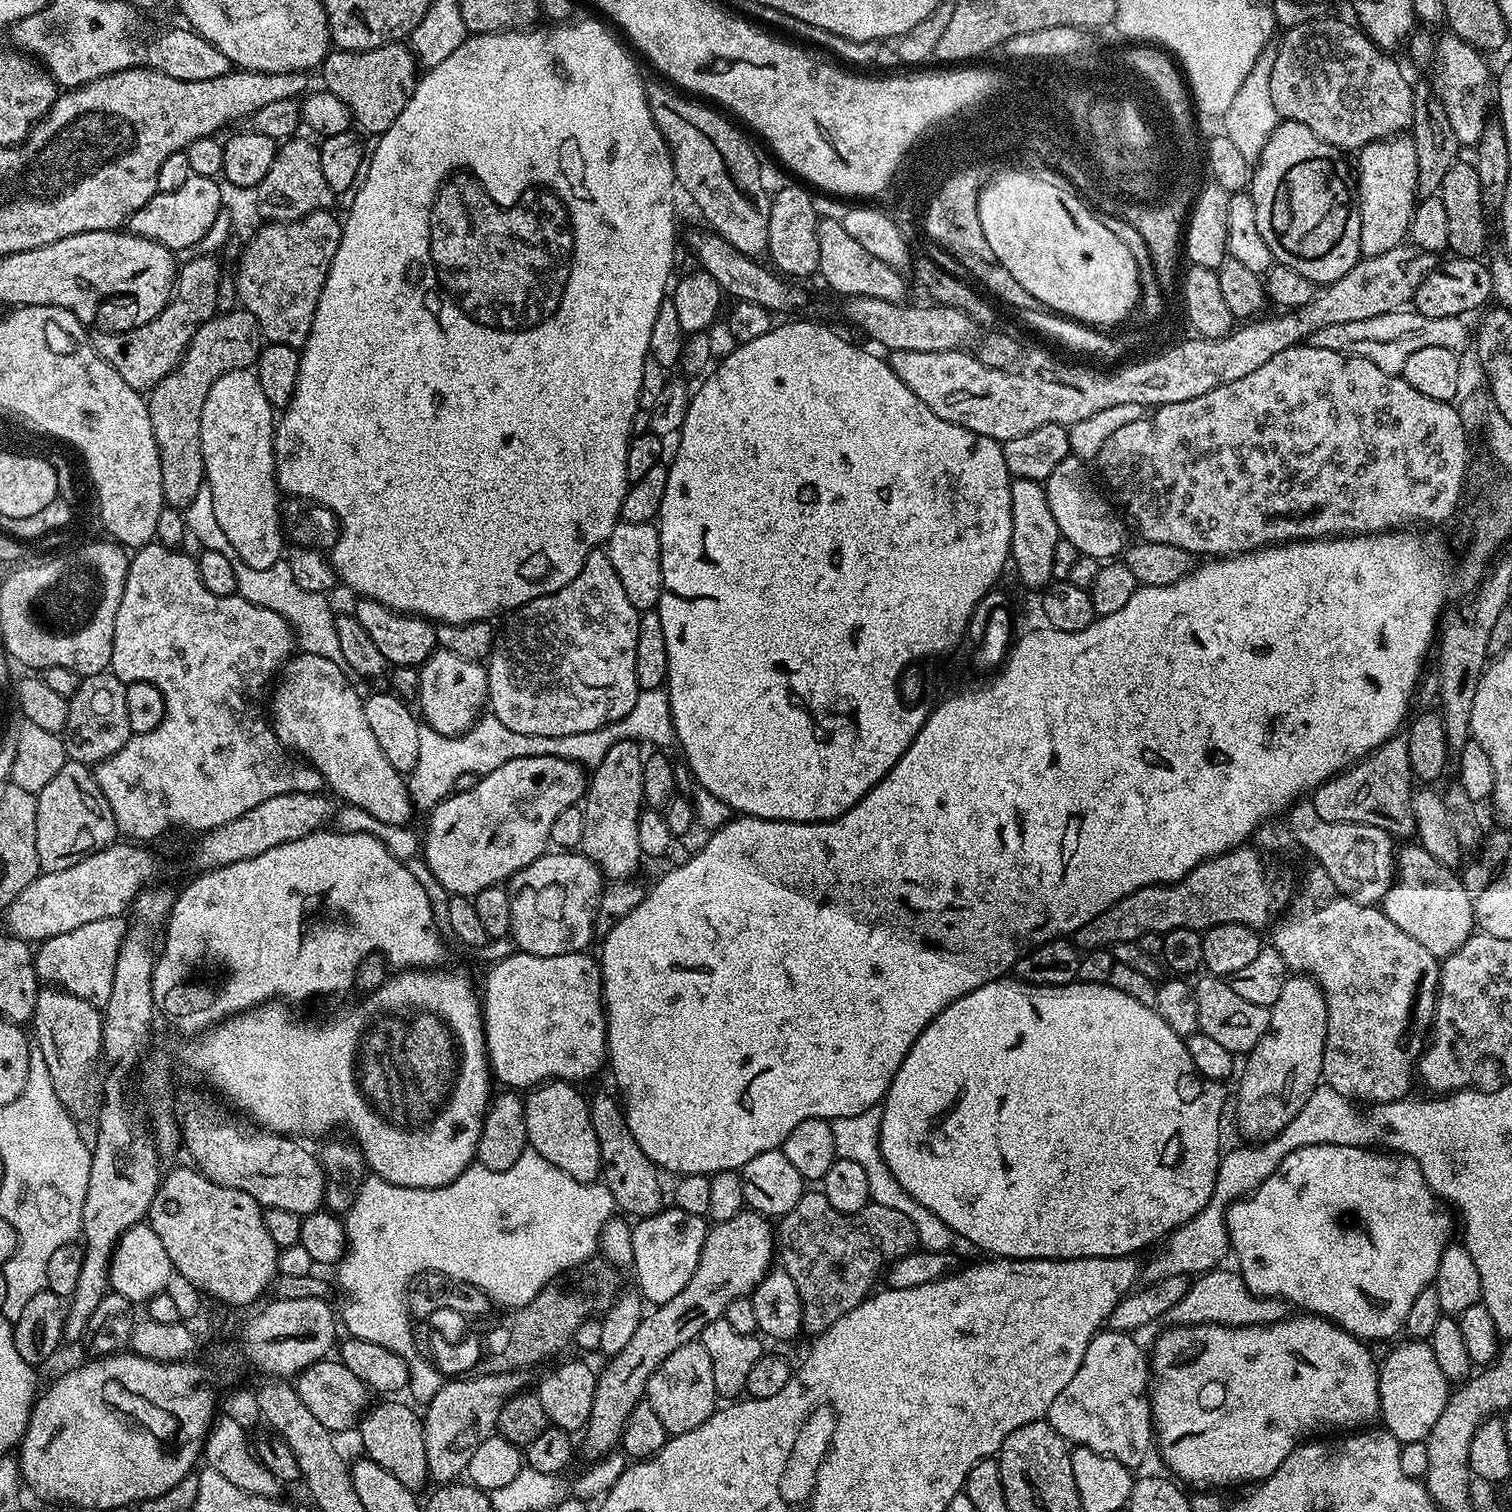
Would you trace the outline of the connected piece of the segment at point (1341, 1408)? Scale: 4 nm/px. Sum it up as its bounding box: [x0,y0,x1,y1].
[1150,1314,1380,1490]

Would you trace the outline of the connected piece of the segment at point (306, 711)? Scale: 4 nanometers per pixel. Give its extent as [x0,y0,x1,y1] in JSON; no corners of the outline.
[270,653,414,825]

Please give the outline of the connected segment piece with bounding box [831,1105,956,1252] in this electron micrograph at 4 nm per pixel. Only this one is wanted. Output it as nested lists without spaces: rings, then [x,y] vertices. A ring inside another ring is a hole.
[[[881,1105],[871,1107],[870,1110],[863,1111],[862,1114],[850,1115],[849,1118],[838,1118],[831,1121],[832,1133],[834,1134],[834,1146],[837,1157],[842,1160],[852,1161],[862,1166],[866,1171],[866,1180],[869,1183],[869,1201],[874,1204],[887,1206],[894,1210],[899,1210],[902,1214],[906,1214],[915,1226],[917,1234],[917,1245],[925,1252],[947,1252],[953,1246],[952,1242],[956,1240],[956,1235],[948,1226],[932,1210],[926,1210],[921,1203],[910,1195],[902,1186],[898,1184],[898,1180],[894,1178],[889,1167],[886,1166],[885,1160],[881,1156],[880,1150],[880,1128],[881,1128]]]

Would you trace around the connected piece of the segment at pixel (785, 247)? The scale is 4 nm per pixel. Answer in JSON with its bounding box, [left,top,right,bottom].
[767,183,819,278]

